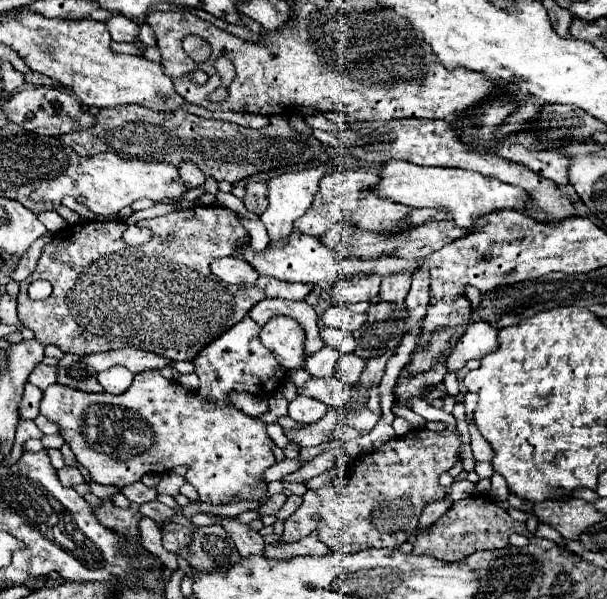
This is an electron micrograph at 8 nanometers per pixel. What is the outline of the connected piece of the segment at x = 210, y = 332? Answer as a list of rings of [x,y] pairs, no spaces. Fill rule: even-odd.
[[[191,206],[161,218],[141,220],[137,226],[147,226],[153,230],[155,236],[149,244],[137,248],[127,246],[121,238],[127,230],[123,220],[91,220],[59,230],[51,236],[51,242],[43,246],[37,268],[27,280],[21,282],[17,306],[21,324],[31,328],[43,346],[53,344],[63,352],[77,356],[129,346],[163,354],[163,358],[169,360],[195,360],[205,346],[243,320],[259,300],[277,296],[287,300],[303,300],[313,288],[309,284],[291,284],[275,278],[259,278],[261,284],[255,286],[233,286],[213,276],[211,262],[221,256],[239,254],[243,240],[249,240],[249,232],[241,224],[237,212],[225,206]],[[35,280],[51,282],[53,294],[45,300],[31,300],[27,290]]]

